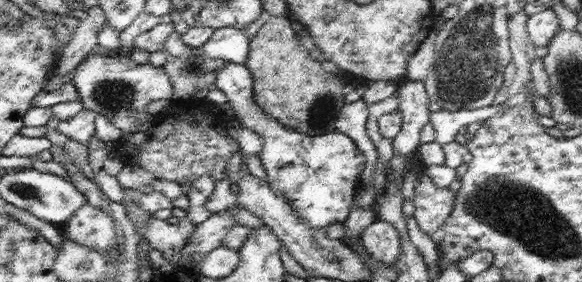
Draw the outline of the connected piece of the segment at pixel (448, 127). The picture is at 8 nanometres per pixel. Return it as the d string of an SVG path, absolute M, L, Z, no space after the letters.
M500 104L495 106L487 105L472 111L446 111L446 109L442 108L438 112L430 112L429 122L438 133L436 141L449 144L456 141L460 127L468 126L474 122L483 122L490 115L494 115L498 109L500 109Z

